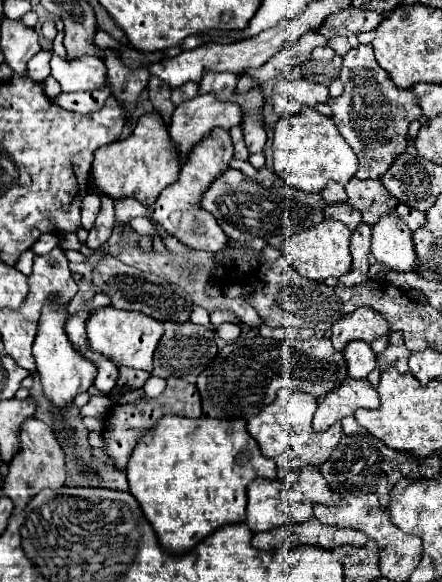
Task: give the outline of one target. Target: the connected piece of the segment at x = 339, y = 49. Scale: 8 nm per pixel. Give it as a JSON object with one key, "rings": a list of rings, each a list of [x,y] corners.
{"rings":[[[344,36],[332,37],[328,40],[328,46],[331,47],[341,57],[344,57],[352,48],[347,37]]]}

